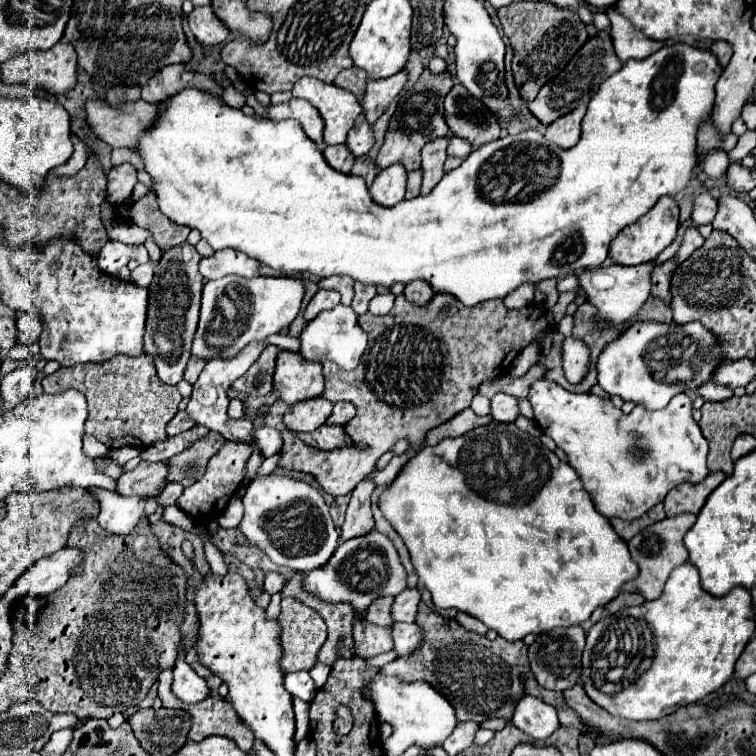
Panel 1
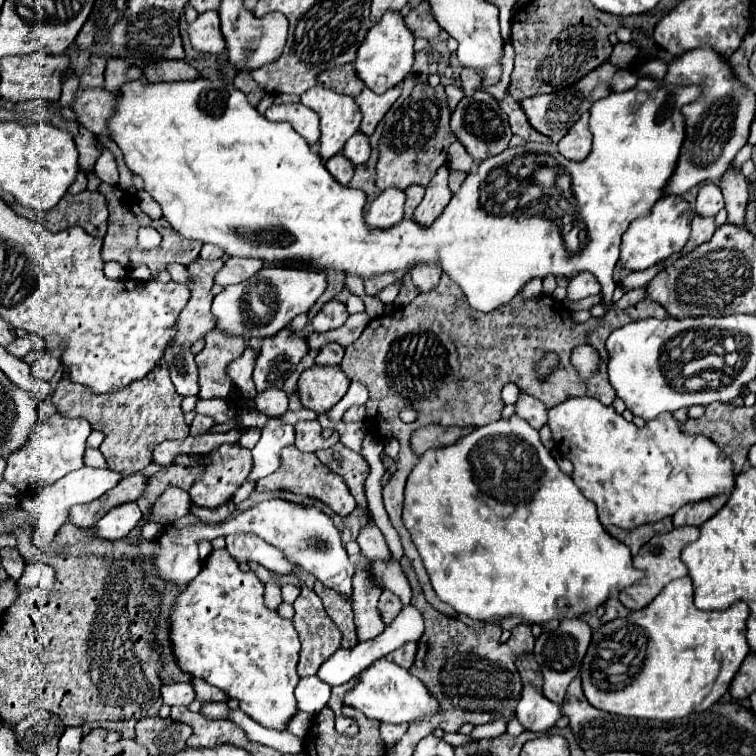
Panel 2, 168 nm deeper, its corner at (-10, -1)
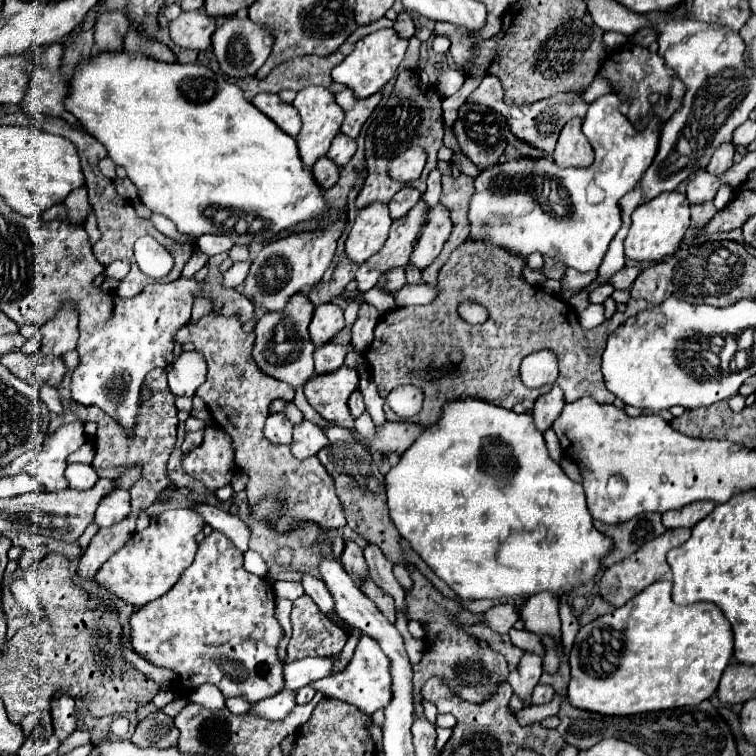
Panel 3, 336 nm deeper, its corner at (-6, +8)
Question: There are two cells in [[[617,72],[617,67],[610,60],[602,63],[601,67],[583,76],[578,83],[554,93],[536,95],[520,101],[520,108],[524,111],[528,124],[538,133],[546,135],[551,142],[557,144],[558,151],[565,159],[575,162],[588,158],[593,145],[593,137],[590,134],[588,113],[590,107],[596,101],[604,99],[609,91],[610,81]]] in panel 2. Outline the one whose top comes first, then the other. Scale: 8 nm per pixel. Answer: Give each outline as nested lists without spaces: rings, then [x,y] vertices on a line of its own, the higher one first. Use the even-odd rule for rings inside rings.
[[[610,60],[602,63],[601,67],[594,68],[594,71],[583,76],[578,83],[554,93],[536,95],[520,101],[520,108],[524,111],[528,124],[538,133],[546,135],[551,142],[557,144],[562,137],[572,128],[576,120],[586,114],[596,101],[604,99],[611,92],[609,91],[610,81],[617,72],[617,67]]]
[[[590,114],[581,115],[568,134],[557,143],[557,149],[565,159],[575,162],[588,158],[593,145],[593,137],[589,127]]]

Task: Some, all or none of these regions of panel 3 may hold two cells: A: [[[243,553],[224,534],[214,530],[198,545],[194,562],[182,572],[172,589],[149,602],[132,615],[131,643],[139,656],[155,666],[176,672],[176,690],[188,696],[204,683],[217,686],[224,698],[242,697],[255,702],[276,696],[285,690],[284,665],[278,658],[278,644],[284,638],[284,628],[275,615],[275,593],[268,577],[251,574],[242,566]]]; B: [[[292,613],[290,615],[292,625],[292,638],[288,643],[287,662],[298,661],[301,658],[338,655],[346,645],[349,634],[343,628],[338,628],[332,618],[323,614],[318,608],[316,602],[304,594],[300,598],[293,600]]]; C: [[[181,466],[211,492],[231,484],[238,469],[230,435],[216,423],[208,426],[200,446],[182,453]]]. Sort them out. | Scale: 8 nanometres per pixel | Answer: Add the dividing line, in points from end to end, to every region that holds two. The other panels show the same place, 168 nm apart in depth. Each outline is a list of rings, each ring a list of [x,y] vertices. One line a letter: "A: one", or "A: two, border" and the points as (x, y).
A: one
B: one
C: one

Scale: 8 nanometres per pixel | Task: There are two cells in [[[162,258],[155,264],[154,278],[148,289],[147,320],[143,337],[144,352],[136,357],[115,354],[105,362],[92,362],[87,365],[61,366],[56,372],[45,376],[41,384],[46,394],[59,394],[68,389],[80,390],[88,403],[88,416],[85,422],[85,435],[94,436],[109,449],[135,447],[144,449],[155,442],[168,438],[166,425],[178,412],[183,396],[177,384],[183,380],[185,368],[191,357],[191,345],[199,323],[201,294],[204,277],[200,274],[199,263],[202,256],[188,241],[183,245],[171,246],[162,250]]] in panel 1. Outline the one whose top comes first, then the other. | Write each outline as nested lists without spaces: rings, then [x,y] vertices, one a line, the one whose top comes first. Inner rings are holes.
[[[186,241],[183,245],[171,246],[161,252],[162,258],[155,264],[154,278],[147,288],[147,320],[143,337],[143,349],[144,352],[152,356],[160,381],[169,385],[177,385],[180,380],[183,380],[187,362],[191,357],[191,345],[199,323],[201,294],[205,278],[199,271],[202,256],[195,246],[192,246],[192,243]]]
[[[115,354],[105,362],[61,366],[41,382],[46,394],[59,394],[68,389],[80,390],[88,403],[85,435],[94,436],[109,449],[135,447],[144,449],[168,438],[166,425],[178,412],[183,396],[177,385],[161,382],[150,354],[136,357]]]

